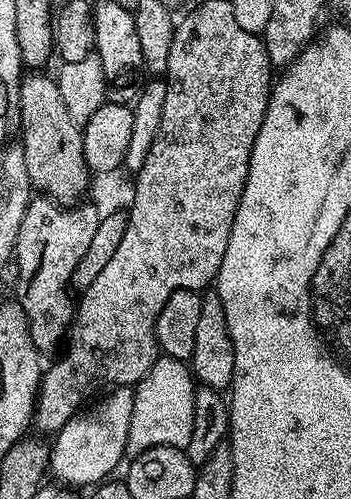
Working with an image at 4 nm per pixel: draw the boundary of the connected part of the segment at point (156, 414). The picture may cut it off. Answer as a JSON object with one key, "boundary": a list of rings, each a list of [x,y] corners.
{"boundary":[[[166,355],[157,358],[154,366],[150,366],[148,373],[135,385],[125,453],[134,457],[158,446],[187,449],[190,434],[194,434],[194,394],[197,387],[192,369],[185,361]]]}

